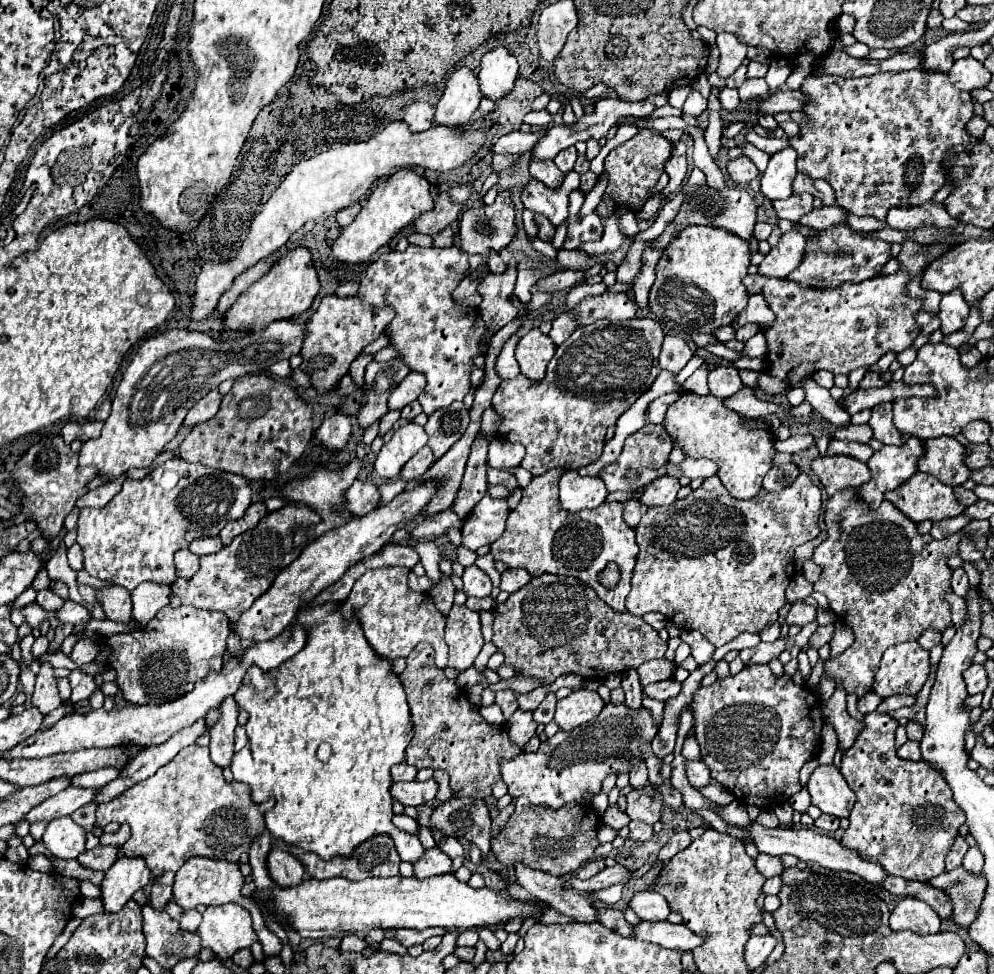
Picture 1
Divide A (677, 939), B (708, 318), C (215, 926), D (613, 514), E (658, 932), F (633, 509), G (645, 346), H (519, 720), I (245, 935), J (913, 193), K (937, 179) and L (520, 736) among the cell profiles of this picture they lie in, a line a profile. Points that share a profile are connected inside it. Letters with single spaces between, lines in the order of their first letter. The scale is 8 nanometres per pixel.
A E
B
C I
D
F
G
H L
J K

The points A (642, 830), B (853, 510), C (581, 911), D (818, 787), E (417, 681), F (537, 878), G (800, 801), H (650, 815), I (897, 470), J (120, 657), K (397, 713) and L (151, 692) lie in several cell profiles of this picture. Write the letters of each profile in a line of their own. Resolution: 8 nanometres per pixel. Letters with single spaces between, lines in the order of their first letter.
A
B
C F
D
E
G
H
I
J L
K

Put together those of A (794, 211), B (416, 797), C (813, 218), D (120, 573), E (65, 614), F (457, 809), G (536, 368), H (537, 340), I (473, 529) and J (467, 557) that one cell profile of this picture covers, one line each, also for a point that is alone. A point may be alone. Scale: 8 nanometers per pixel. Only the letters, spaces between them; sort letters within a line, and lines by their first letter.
A
B
C
D
E
F
G H
I
J

